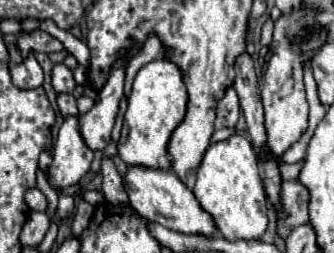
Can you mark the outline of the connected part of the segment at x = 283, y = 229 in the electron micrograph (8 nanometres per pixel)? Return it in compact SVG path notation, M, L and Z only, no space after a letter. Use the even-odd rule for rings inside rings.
M284 181L282 183L282 205L288 217L278 223L278 233L288 237L288 233L302 223L308 223L308 203L310 191L300 181Z

